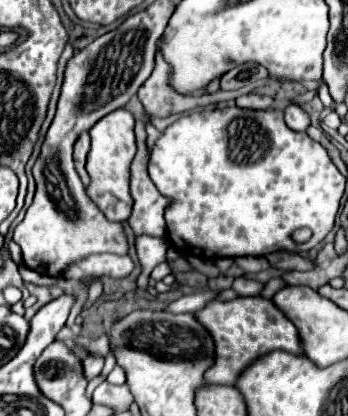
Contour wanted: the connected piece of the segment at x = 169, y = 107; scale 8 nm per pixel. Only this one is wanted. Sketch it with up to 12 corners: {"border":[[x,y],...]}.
{"border":[[160,44],[156,68],[140,86],[138,98],[148,116],[190,112],[206,104],[182,96],[170,84],[172,68]]}

